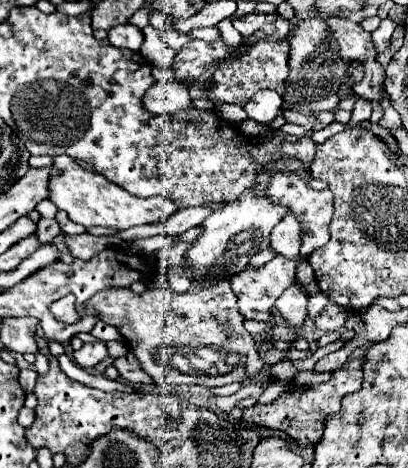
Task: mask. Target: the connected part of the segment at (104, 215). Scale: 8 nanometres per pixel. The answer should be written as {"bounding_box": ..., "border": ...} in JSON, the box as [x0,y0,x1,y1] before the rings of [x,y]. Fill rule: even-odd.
{"bounding_box":[49,156,177,230],"border":[[[57,156],[55,162],[53,162],[53,168],[57,170],[57,174],[53,174],[49,178],[49,198],[51,198],[51,202],[59,210],[65,210],[73,222],[83,224],[85,228],[105,226],[105,228],[127,230],[127,228],[137,226],[137,224],[165,222],[177,210],[175,202],[171,202],[169,198],[165,198],[165,196],[137,198],[137,196],[129,194],[125,188],[119,188],[117,184],[109,182],[105,176],[81,168],[69,156]]]}

